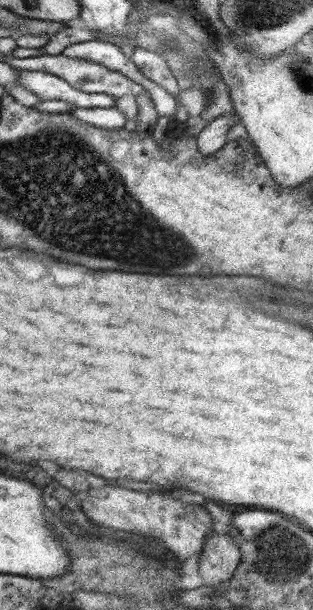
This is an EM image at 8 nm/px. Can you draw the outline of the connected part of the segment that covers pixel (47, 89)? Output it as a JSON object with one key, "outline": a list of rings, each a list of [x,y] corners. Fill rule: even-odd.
{"outline":[[[19,71],[16,84],[25,86],[42,101],[54,99],[74,105],[75,108],[106,108],[114,105],[114,98],[104,93],[87,94],[73,89],[63,79],[43,71]]]}

